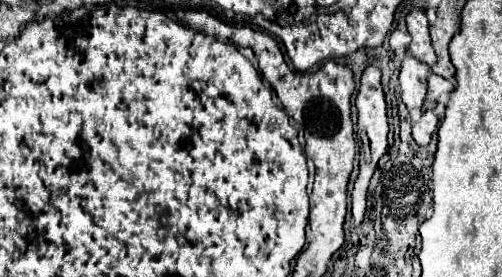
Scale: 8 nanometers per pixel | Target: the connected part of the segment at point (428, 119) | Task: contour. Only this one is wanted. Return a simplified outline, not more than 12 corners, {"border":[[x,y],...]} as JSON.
{"border":[[425,111],[413,123],[413,139],[427,145],[439,119]]}

